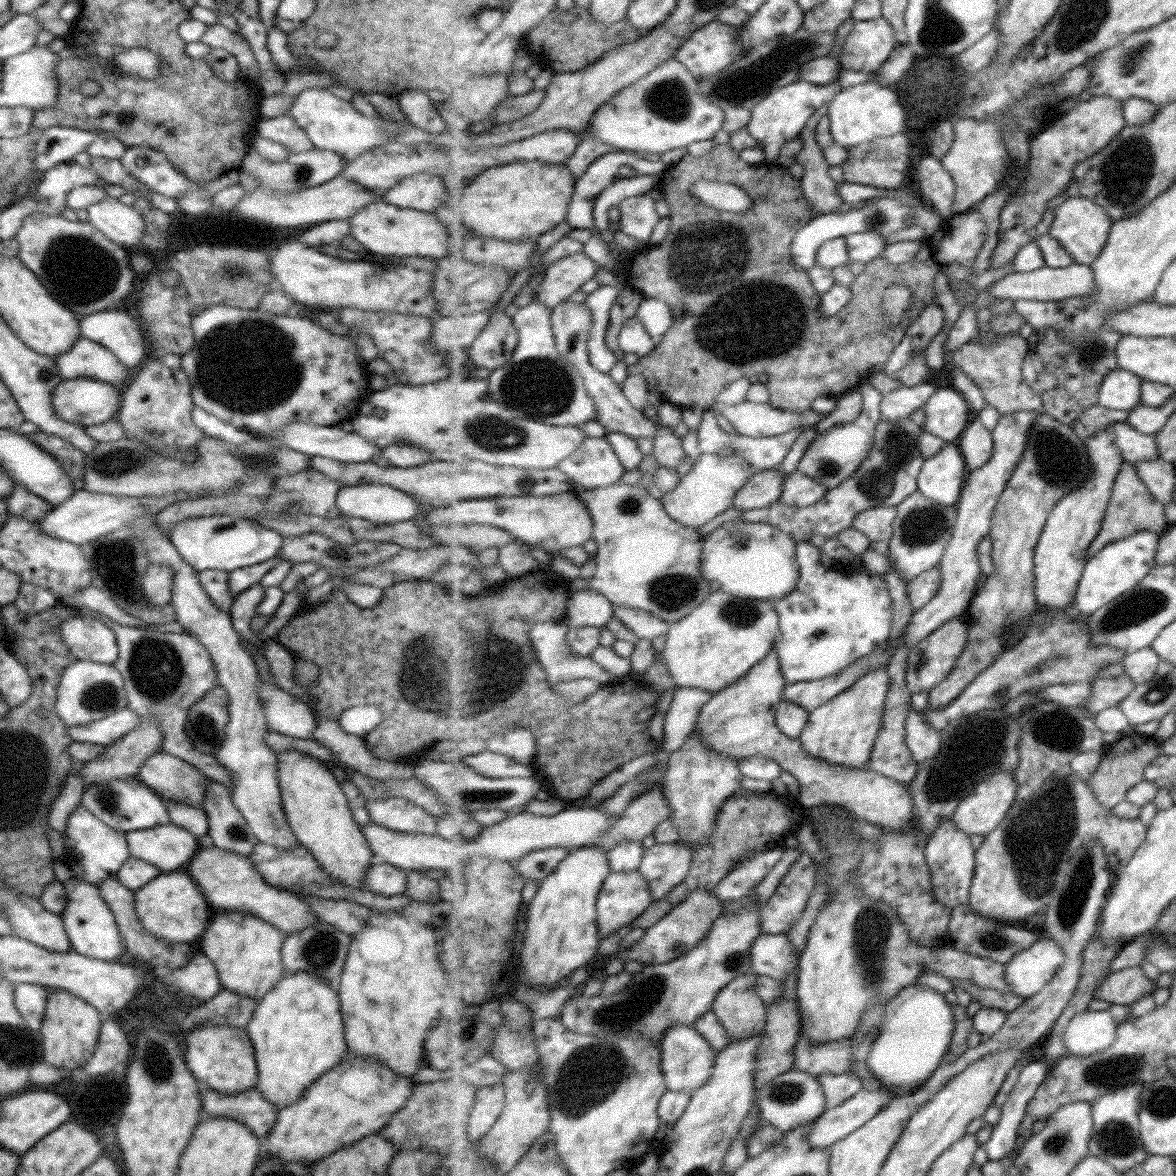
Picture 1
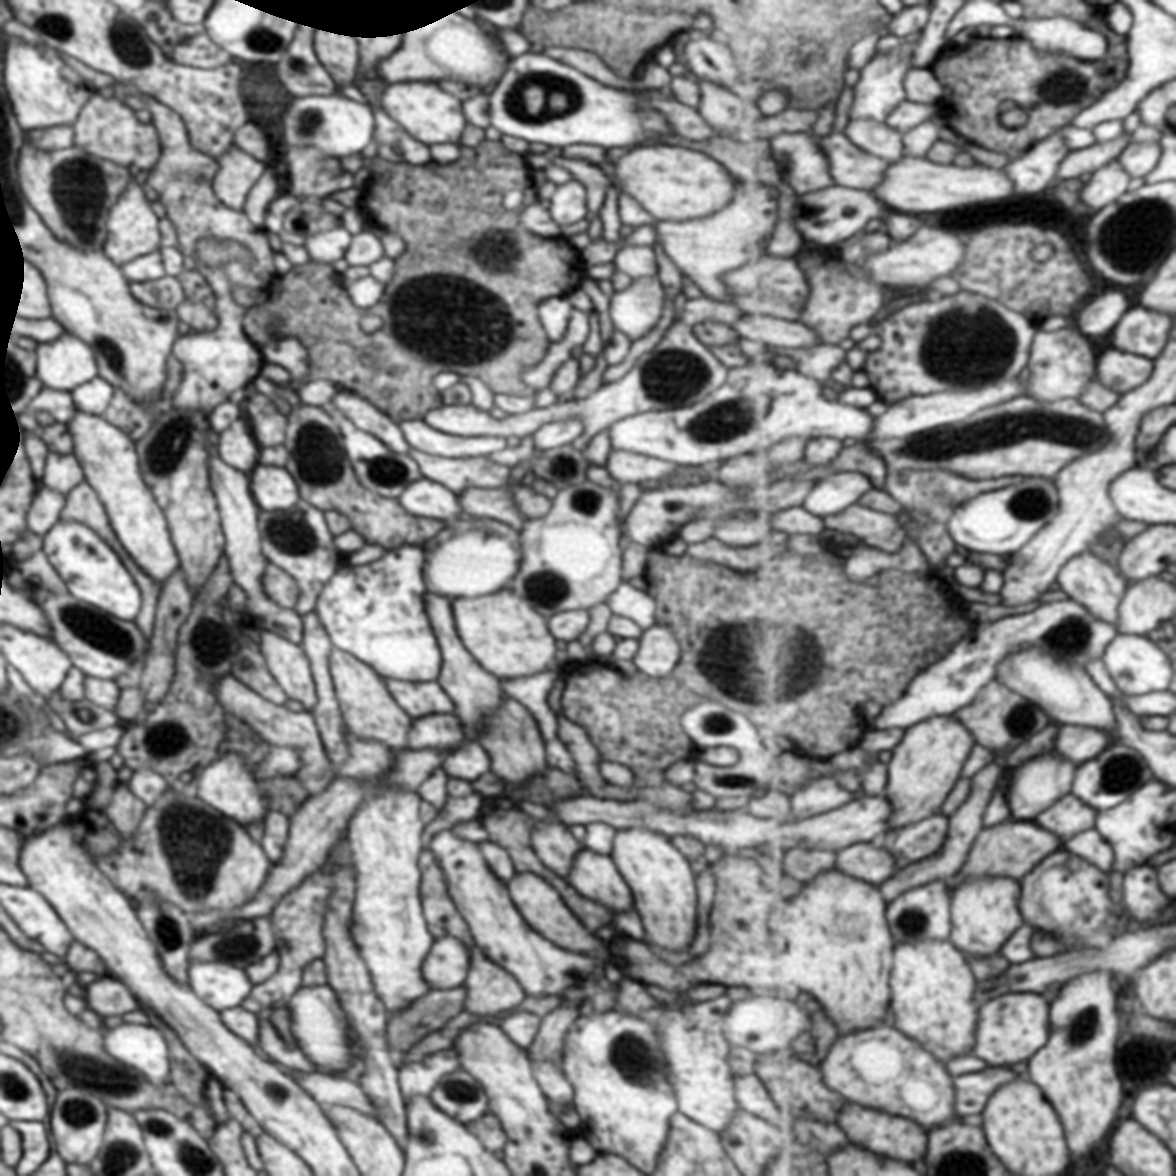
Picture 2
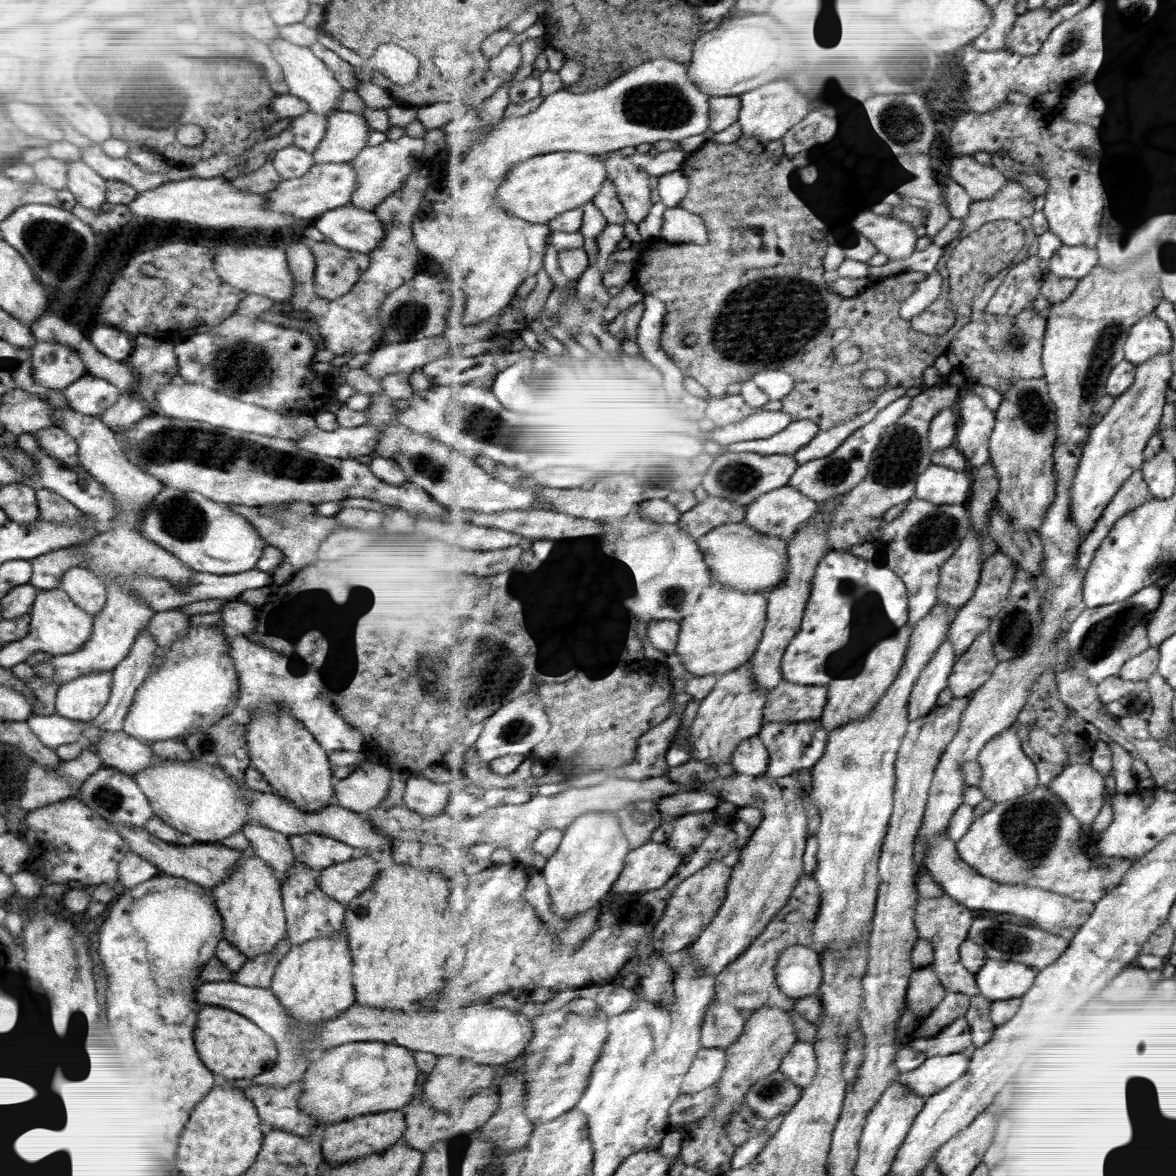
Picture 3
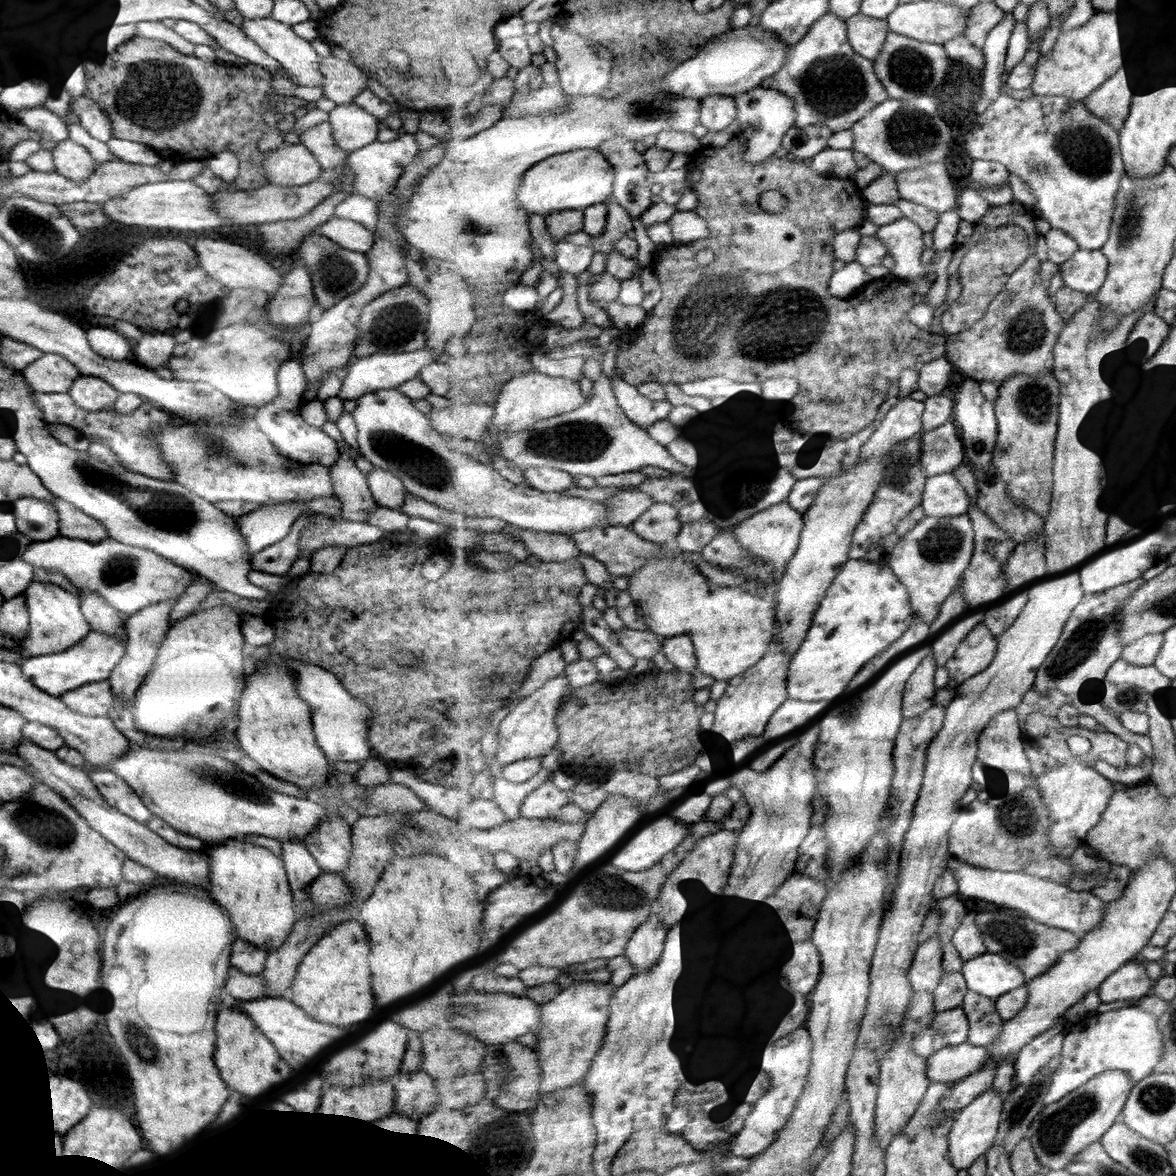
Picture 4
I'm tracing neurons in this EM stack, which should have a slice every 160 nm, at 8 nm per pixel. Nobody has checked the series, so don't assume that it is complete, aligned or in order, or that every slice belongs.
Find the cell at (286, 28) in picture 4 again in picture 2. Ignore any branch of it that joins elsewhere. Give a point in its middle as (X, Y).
(881, 89)

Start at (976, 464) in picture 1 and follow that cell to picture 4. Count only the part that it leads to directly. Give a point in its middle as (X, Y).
(977, 416)

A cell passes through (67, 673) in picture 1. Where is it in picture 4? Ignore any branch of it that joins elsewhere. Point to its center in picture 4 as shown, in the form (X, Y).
(92, 700)

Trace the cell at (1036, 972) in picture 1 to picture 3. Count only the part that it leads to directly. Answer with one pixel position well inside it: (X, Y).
(1001, 980)

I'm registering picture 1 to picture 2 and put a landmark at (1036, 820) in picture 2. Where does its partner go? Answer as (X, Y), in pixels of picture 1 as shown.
(194, 842)

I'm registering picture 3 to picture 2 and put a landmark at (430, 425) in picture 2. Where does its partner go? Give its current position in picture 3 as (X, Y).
(785, 425)

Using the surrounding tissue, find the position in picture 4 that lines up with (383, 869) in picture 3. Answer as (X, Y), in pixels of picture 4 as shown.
(392, 882)

